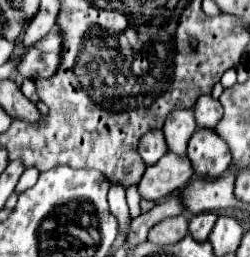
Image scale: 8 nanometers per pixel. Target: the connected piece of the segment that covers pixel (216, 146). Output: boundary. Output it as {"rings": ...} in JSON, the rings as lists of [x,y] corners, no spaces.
{"rings":[[[197,129],[187,147],[187,157],[201,177],[221,177],[231,165],[231,153],[227,143],[215,133],[215,129]]]}

